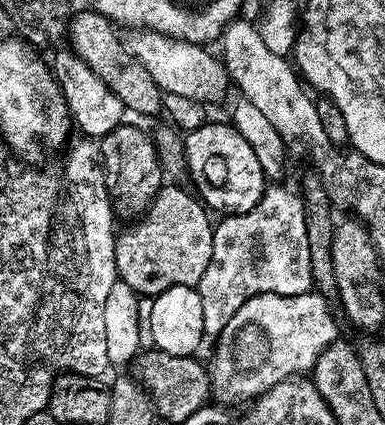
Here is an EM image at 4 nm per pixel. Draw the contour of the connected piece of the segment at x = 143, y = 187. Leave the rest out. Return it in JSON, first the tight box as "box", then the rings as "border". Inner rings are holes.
{"box":[100,123,164,218],"border":[[[123,123],[100,138],[100,148],[101,164],[106,174],[106,192],[110,194],[115,214],[119,218],[137,218],[145,213],[164,184],[164,170],[158,159],[155,138],[134,125]]]}

